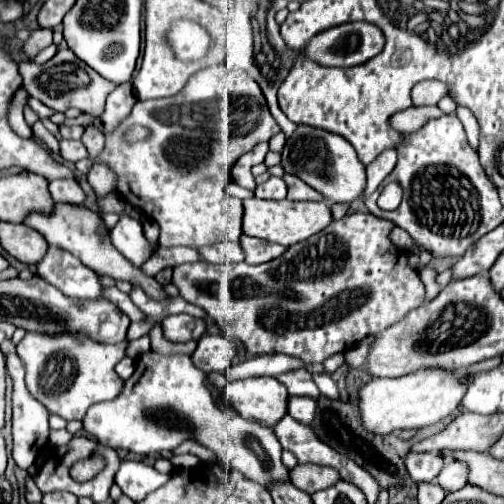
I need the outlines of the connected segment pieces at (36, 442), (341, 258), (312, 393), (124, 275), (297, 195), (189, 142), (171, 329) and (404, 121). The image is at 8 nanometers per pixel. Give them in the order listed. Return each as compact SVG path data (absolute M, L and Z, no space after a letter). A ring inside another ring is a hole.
M11 351L5 357L7 357L7 371L13 379L13 459L17 467L29 469L35 463L39 451L49 443L49 415L51 413L25 387L25 381L23 381L25 365L19 361L17 353Z
M351 213L339 221L331 221L321 233L307 241L291 245L283 257L273 261L261 265L249 265L245 261L229 265L213 265L207 261L185 263L173 269L171 283L185 301L201 307L215 319L227 339L239 339L249 353L289 353L301 357L305 363L323 363L327 357L347 351L347 347L363 337L389 329L423 303L425 287L417 271L409 267L405 253L387 237L393 227L391 221L371 213Z
M301 369L297 373L287 373L285 377L279 377L279 381L287 387L291 395L307 395L311 399L319 399L319 389L313 381L313 375L307 369Z
M55 203L53 211L49 215L45 213L29 213L23 221L27 227L39 231L49 245L53 247L59 247L59 249L65 249L69 251L71 255L79 257L83 265L87 265L89 269L93 269L95 273L99 275L109 275L113 279L119 279L119 281L127 281L131 285L137 285L141 287L149 297L153 299L163 299L167 297L161 289L161 285L155 281L155 277L149 277L145 275L139 267L135 267L131 261L127 261L111 243L111 237L109 237L109 229L103 227L103 221L99 217L97 211L91 211L87 205L71 205L71 203Z
M285 173L283 179L289 187L289 193L287 193L289 201L323 201L323 195L311 189L307 183L303 183L299 177Z
M221 63L197 71L187 81L185 89L177 93L177 97L167 97L161 101L137 101L129 117L125 117L115 131L105 135L105 149L93 159L93 163L107 165L117 177L117 193L159 223L159 245L187 245L201 249L221 241L239 241L243 205L237 197L229 197L225 193L225 187L231 181L231 169L241 155L251 151L257 143L269 141L279 131L281 129L273 121L259 85L245 71L235 71ZM131 125L145 125L151 129L151 137L133 145L123 143L121 135Z
M187 313L169 315L163 319L163 333L169 341L189 341L201 339L205 335L205 321Z
M409 107L405 111L395 113L389 119L389 125L399 133L411 133L413 129L419 129L419 125L423 125L427 119L435 119L441 115L443 113L439 107Z

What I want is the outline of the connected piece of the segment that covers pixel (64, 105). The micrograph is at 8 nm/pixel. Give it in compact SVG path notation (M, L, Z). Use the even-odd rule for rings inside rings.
M59 49L57 55L43 65L37 65L33 61L23 61L19 63L19 73L23 77L23 87L27 89L27 93L55 111L67 111L69 107L77 107L83 113L97 117L105 109L107 95L115 89L115 83L101 79L87 63L75 57L71 49Z

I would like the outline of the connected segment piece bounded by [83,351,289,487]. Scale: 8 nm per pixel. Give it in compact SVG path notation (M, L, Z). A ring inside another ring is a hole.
M145 351L137 359L135 373L125 381L119 397L93 405L83 419L83 427L101 445L127 449L137 455L173 451L183 441L193 439L263 487L269 481L289 481L289 471L281 463L281 445L273 429L245 421L231 407L219 407L207 383L207 375L193 365L189 355Z

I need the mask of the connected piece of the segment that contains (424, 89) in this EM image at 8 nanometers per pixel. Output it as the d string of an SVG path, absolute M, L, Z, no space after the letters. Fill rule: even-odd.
M423 81L423 83L417 83L411 91L411 97L413 97L413 105L437 105L437 101L441 97L449 95L447 91L447 85L445 83L439 83L439 81Z

